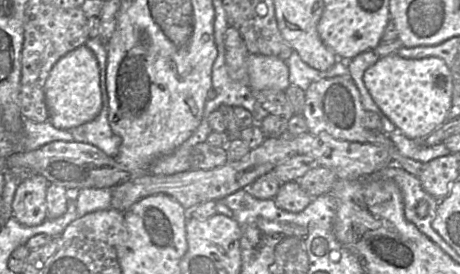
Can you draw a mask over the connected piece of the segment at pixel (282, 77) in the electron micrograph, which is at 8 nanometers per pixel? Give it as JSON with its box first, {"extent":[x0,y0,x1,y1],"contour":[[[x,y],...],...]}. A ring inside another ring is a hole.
{"extent":[247,55,289,91],"contour":[[[248,55],[247,70],[251,90],[285,91],[289,86],[289,68],[286,61],[275,56]]]}

